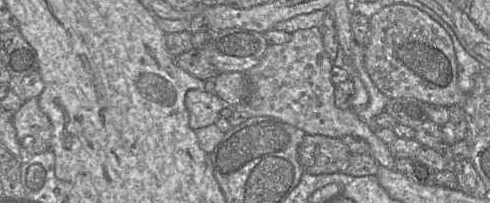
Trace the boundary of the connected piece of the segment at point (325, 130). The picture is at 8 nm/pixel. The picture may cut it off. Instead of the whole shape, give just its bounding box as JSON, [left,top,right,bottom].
[235,27,396,170]

